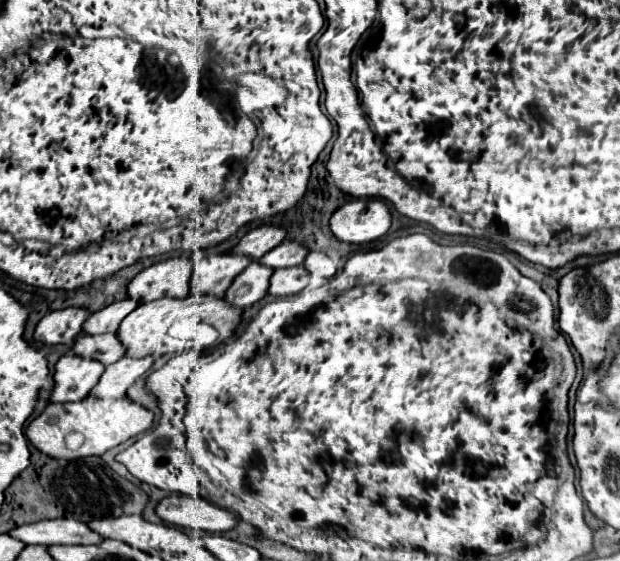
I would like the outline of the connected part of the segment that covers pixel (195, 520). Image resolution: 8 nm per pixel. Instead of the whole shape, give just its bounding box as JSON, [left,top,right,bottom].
[155,496,237,532]

